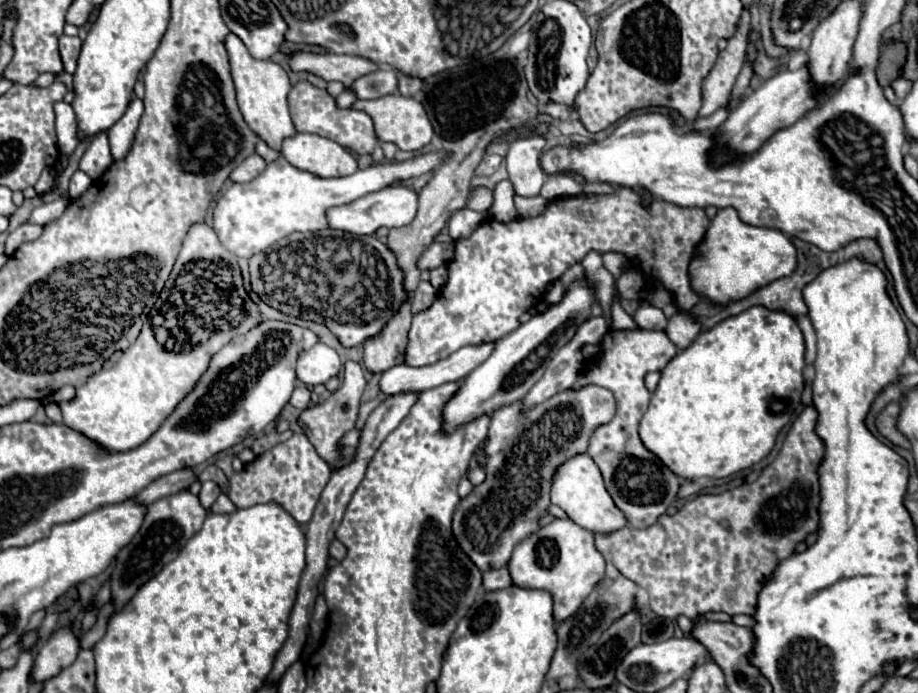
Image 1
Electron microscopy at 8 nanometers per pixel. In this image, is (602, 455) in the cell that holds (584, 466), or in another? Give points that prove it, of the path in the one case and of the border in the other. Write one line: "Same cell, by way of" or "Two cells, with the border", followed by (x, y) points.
Two cells, with the border (587, 453), (601, 470), (607, 491), (613, 497), (615, 505), (625, 514), (629, 526)

